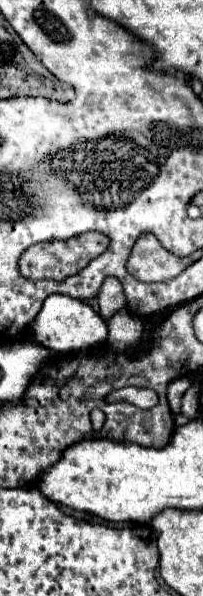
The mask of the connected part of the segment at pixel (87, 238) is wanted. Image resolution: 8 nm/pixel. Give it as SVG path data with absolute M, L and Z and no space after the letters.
M84 233L66 241L46 241L42 245L32 245L24 251L24 255L20 257L20 271L24 273L24 277L38 281L38 279L54 279L54 281L62 281L70 275L76 275L78 271L82 271L94 257L98 257L104 249L106 249L108 241L102 233Z

